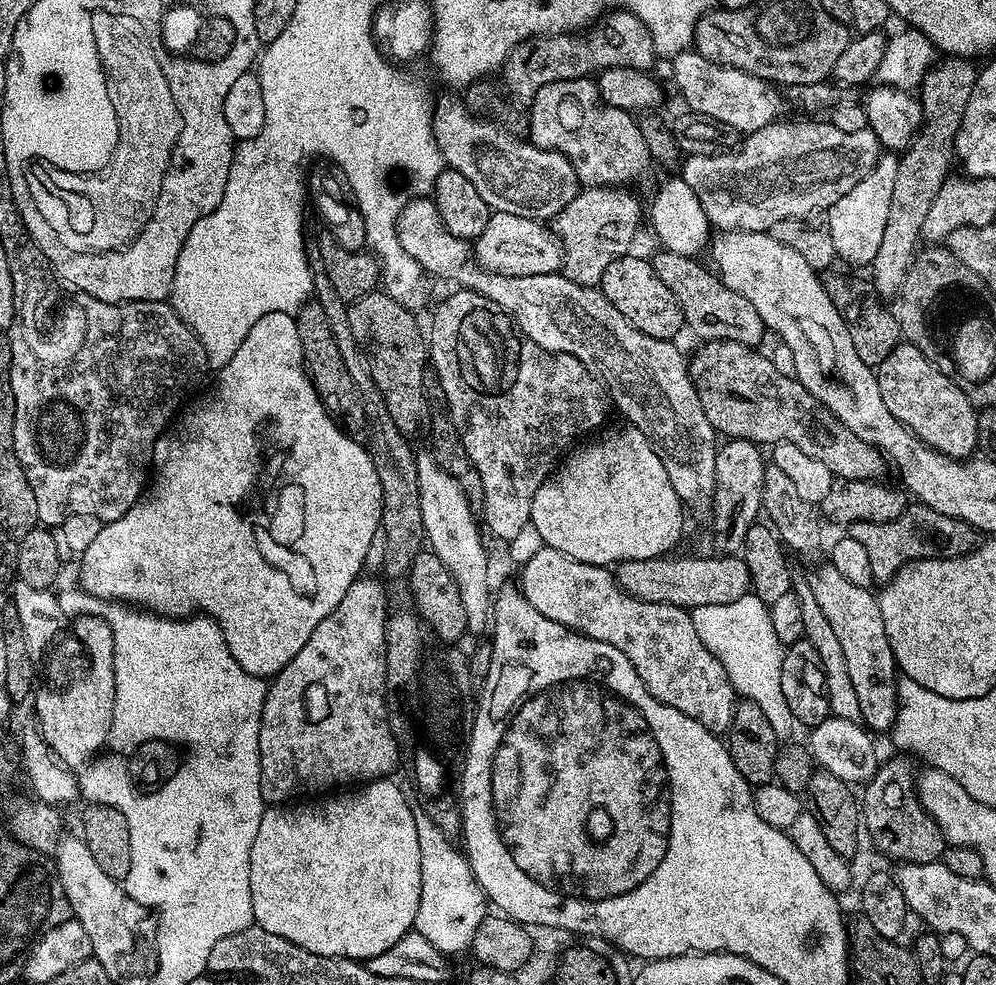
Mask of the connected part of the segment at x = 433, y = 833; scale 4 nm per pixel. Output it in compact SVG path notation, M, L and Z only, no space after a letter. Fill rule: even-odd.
M427 818L417 819L418 850L422 850L422 898L418 902L415 931L434 942L438 950L445 954L460 952L471 945L476 928L486 915L486 897L476 883L472 868L461 851L451 848L449 837Z

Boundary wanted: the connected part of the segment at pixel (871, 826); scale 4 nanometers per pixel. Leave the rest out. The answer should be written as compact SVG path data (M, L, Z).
M895 754L879 765L862 792L862 828L884 856L900 864L934 864L941 859L946 841L916 797L917 765L907 754Z

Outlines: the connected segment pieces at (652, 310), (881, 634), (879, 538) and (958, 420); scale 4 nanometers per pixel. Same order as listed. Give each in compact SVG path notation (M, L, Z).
M636 255L619 256L617 260L610 262L610 266L606 266L606 274L602 274L598 287L610 302L610 306L614 306L614 310L618 310L622 318L626 318L638 330L642 330L642 334L650 334L650 338L659 340L675 341L680 328L682 332L685 327L682 310L674 294L666 290L662 278L654 274L651 263L645 257L643 260Z
M830 562L825 563L825 568L818 569L813 576L809 575L807 581L812 588L814 599L818 601L818 606L822 606L822 614L826 614L826 619L834 629L834 635L842 645L842 658L846 658L846 670L850 670L850 683L854 686L854 694L858 694L860 720L864 728L876 734L877 732L887 733L896 717L898 669L894 654L890 650L890 642L886 638L886 626L882 622L879 599L873 593L871 596L868 588L850 582L850 578L845 578Z
M919 502L909 503L908 508L890 522L854 522L847 525L846 532L854 538L854 542L866 549L872 579L876 582L891 580L900 569L915 560L941 560L959 556L971 552L978 543L977 533L970 525L961 524L946 514L938 514L938 510Z
M907 342L897 344L890 354L885 355L875 374L882 402L886 402L886 410L890 410L900 425L917 436L923 444L943 456L953 458L968 458L977 451L977 409L972 399L954 383L951 376L942 374L940 364L926 358L918 346Z

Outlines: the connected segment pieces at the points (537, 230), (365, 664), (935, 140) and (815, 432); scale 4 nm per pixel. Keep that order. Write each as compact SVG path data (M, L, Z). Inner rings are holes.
M505 212L489 215L486 230L474 242L474 260L486 272L507 276L551 276L562 268L560 241L541 221Z
M357 578L350 586L350 590L346 590L346 598L342 598L342 602L338 602L338 606L334 606L334 610L330 614L326 614L326 618L322 618L322 622L318 622L318 630L314 630L314 634L310 634L310 638L306 638L306 646L302 646L302 650L298 650L298 654L294 654L294 658L290 658L288 665L275 676L271 677L268 684L268 693L264 699L262 706L262 718L260 719L260 789L262 790L262 798L265 805L280 806L285 802L295 801L297 798L308 798L311 792L324 792L329 790L340 790L345 786L363 786L373 780L382 780L393 775L392 771L396 768L396 763L402 760L402 749L396 743L396 736L392 732L392 727L388 725L388 701L386 699L388 694L388 683L386 682L386 630L388 629L388 617L390 615L388 608L388 600L384 597L384 588L376 580L364 580L365 578Z
M944 58L944 61L933 63L924 75L924 82L918 89L920 105L924 107L924 123L920 125L919 132L912 137L911 144L904 149L899 157L898 175L894 181L894 194L890 194L890 214L886 218L886 230L882 234L882 243L878 245L878 254L874 254L874 262L870 266L872 272L871 287L875 295L881 298L895 297L904 285L908 268L917 255L916 243L921 243L925 224L929 223L930 206L943 186L949 179L948 159L954 156L954 141L956 132L960 129L962 114L966 114L966 102L970 102L970 94L976 85L977 65L968 58Z
M705 340L688 360L688 379L698 394L698 402L717 434L734 440L751 440L761 446L775 446L790 442L798 450L818 458L825 466L830 466L833 477L841 480L874 480L883 477L885 457L880 449L858 438L847 426L841 424L796 376L778 374L768 361L767 355L760 350L753 350L749 345L730 342L729 340Z

